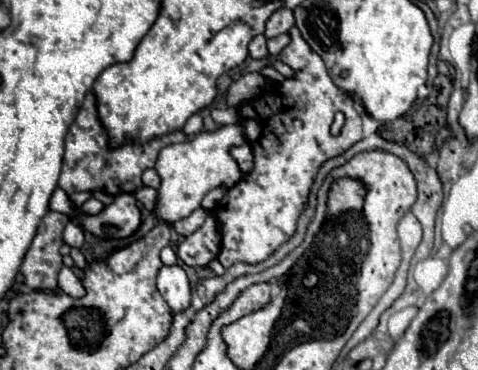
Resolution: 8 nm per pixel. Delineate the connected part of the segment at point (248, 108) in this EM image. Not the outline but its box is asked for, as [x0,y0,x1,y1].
[213,28,361,268]

